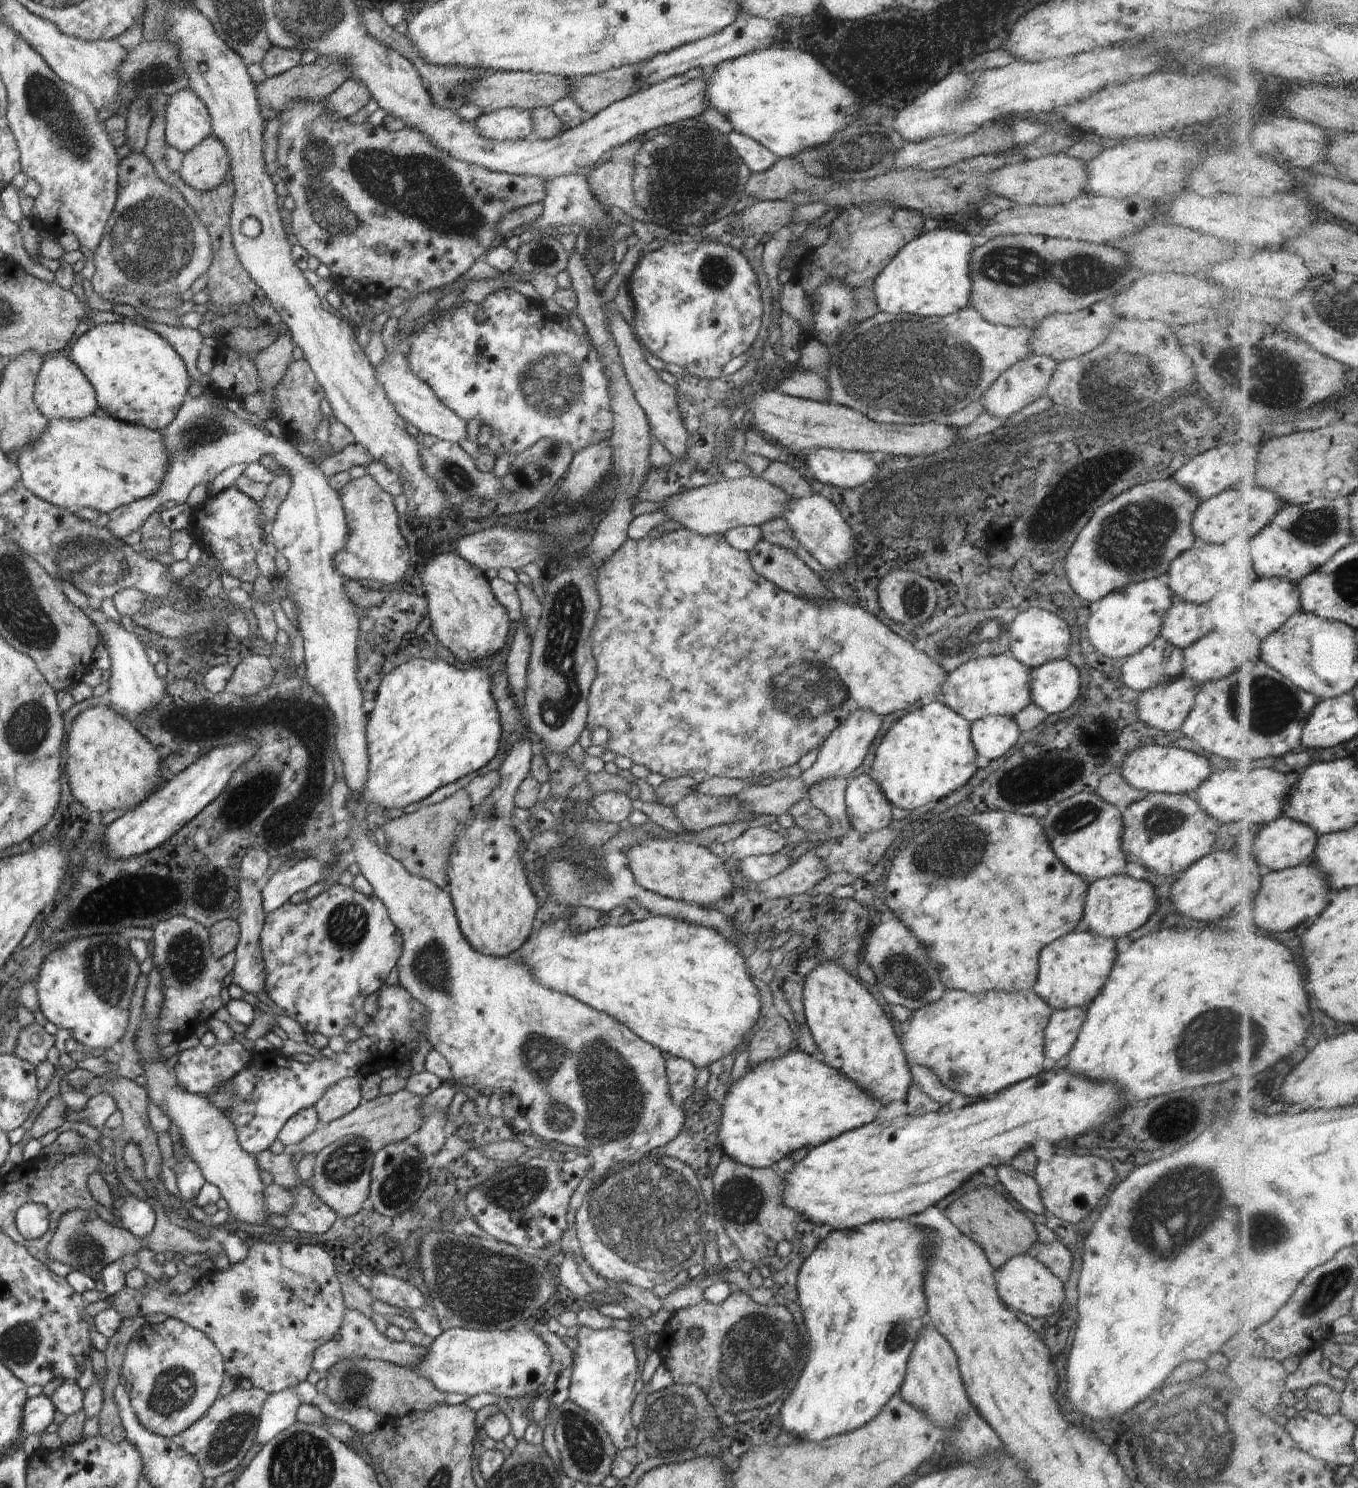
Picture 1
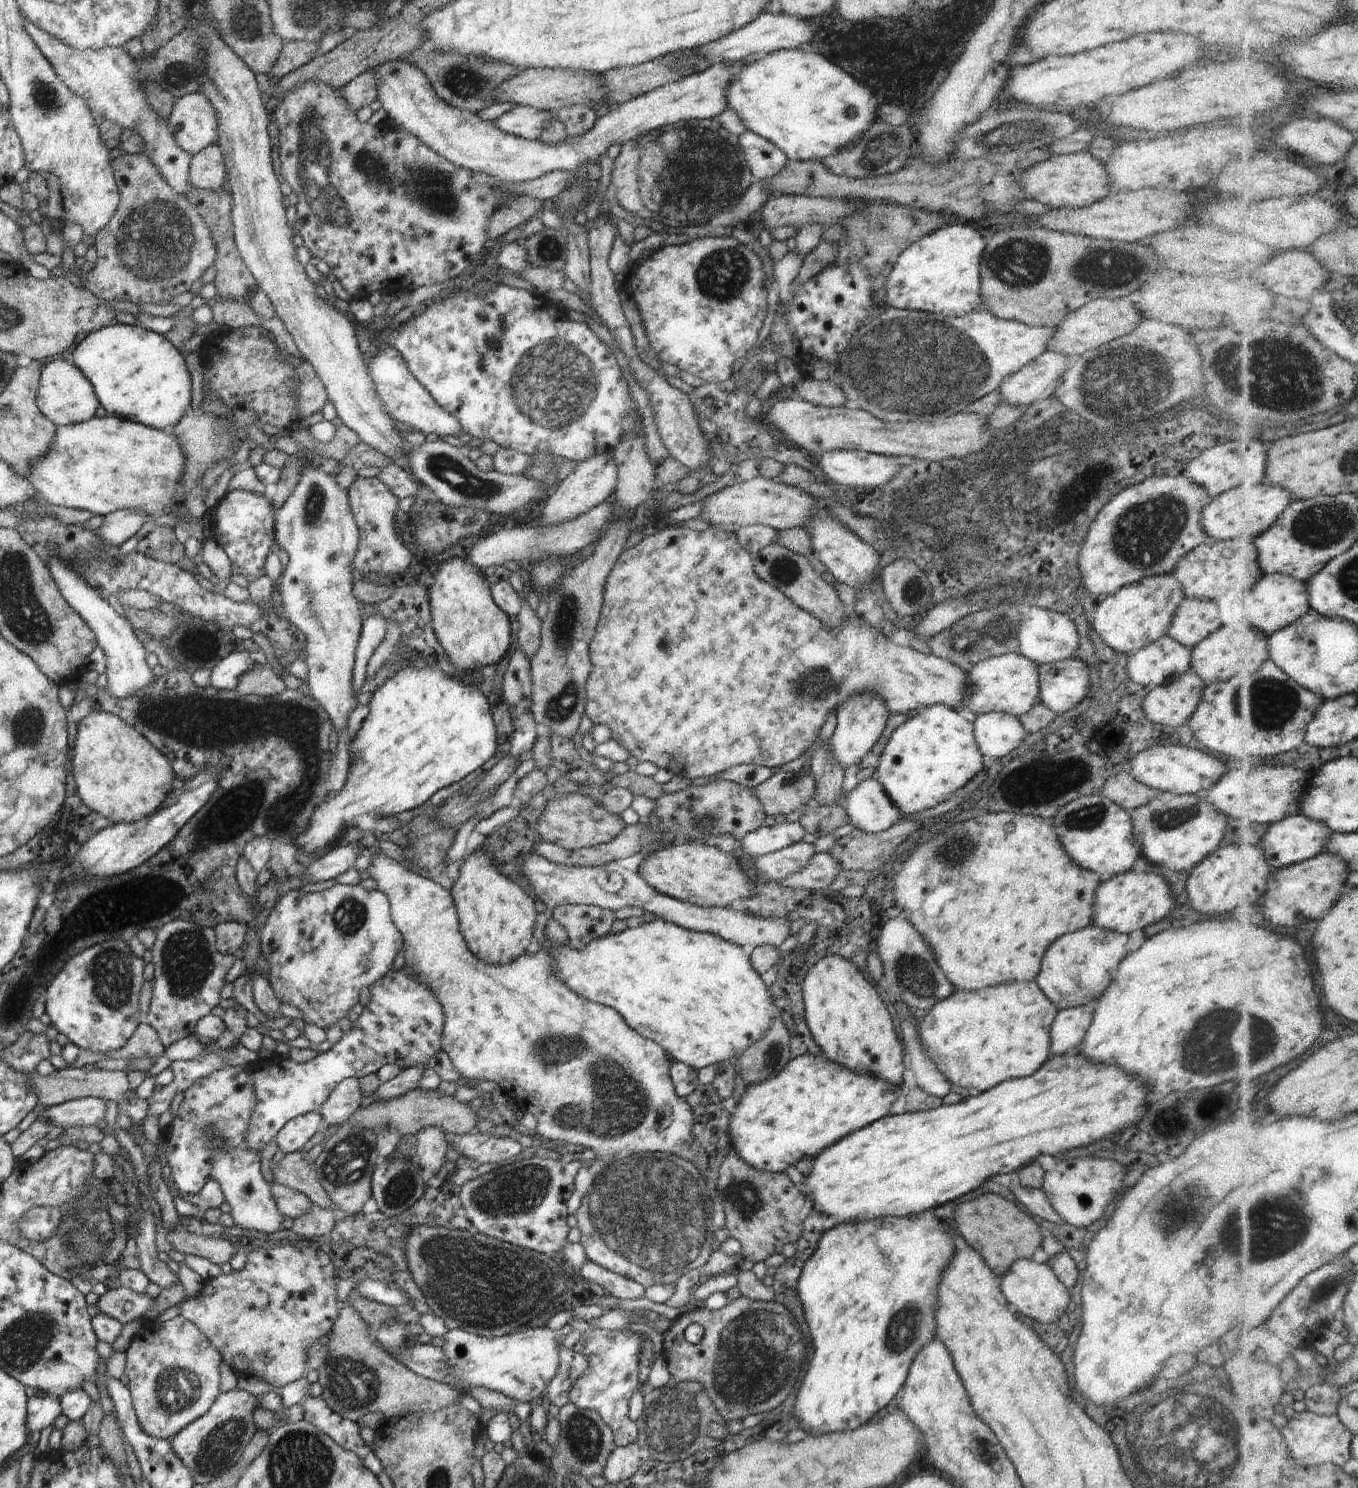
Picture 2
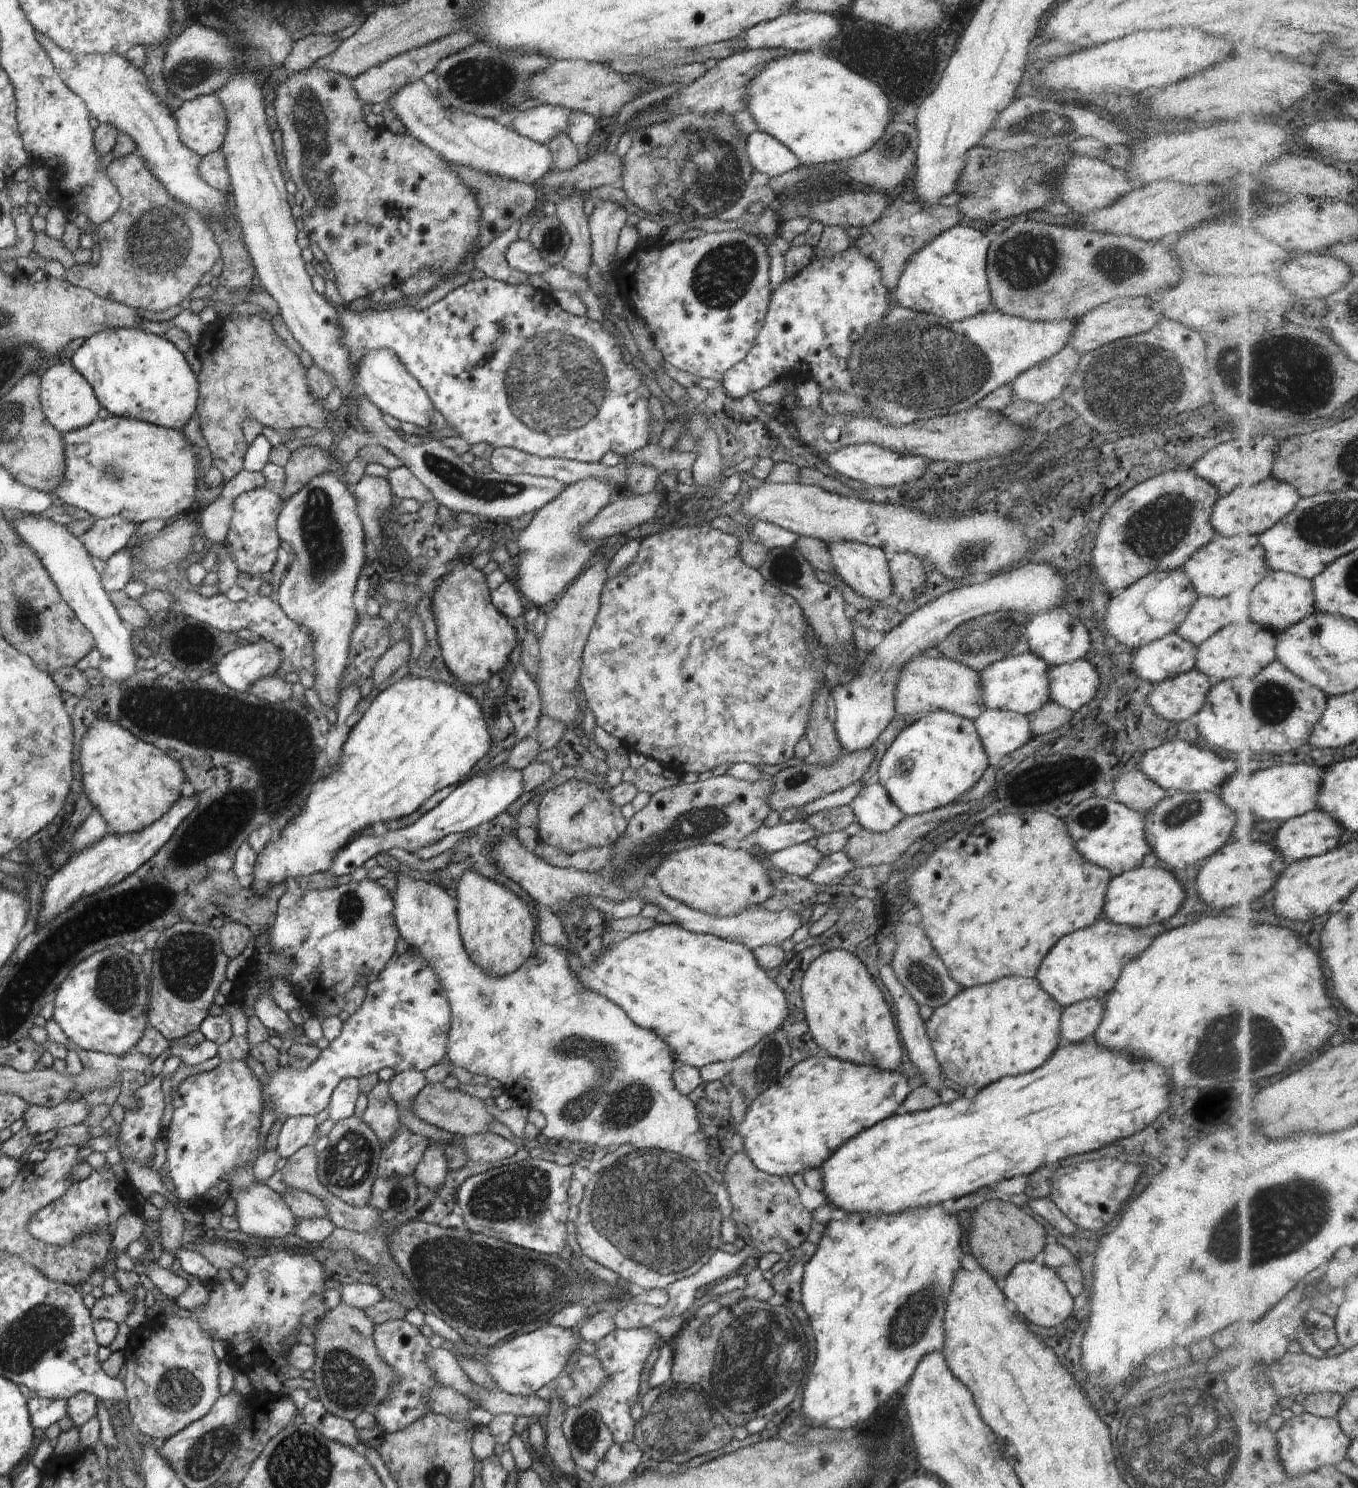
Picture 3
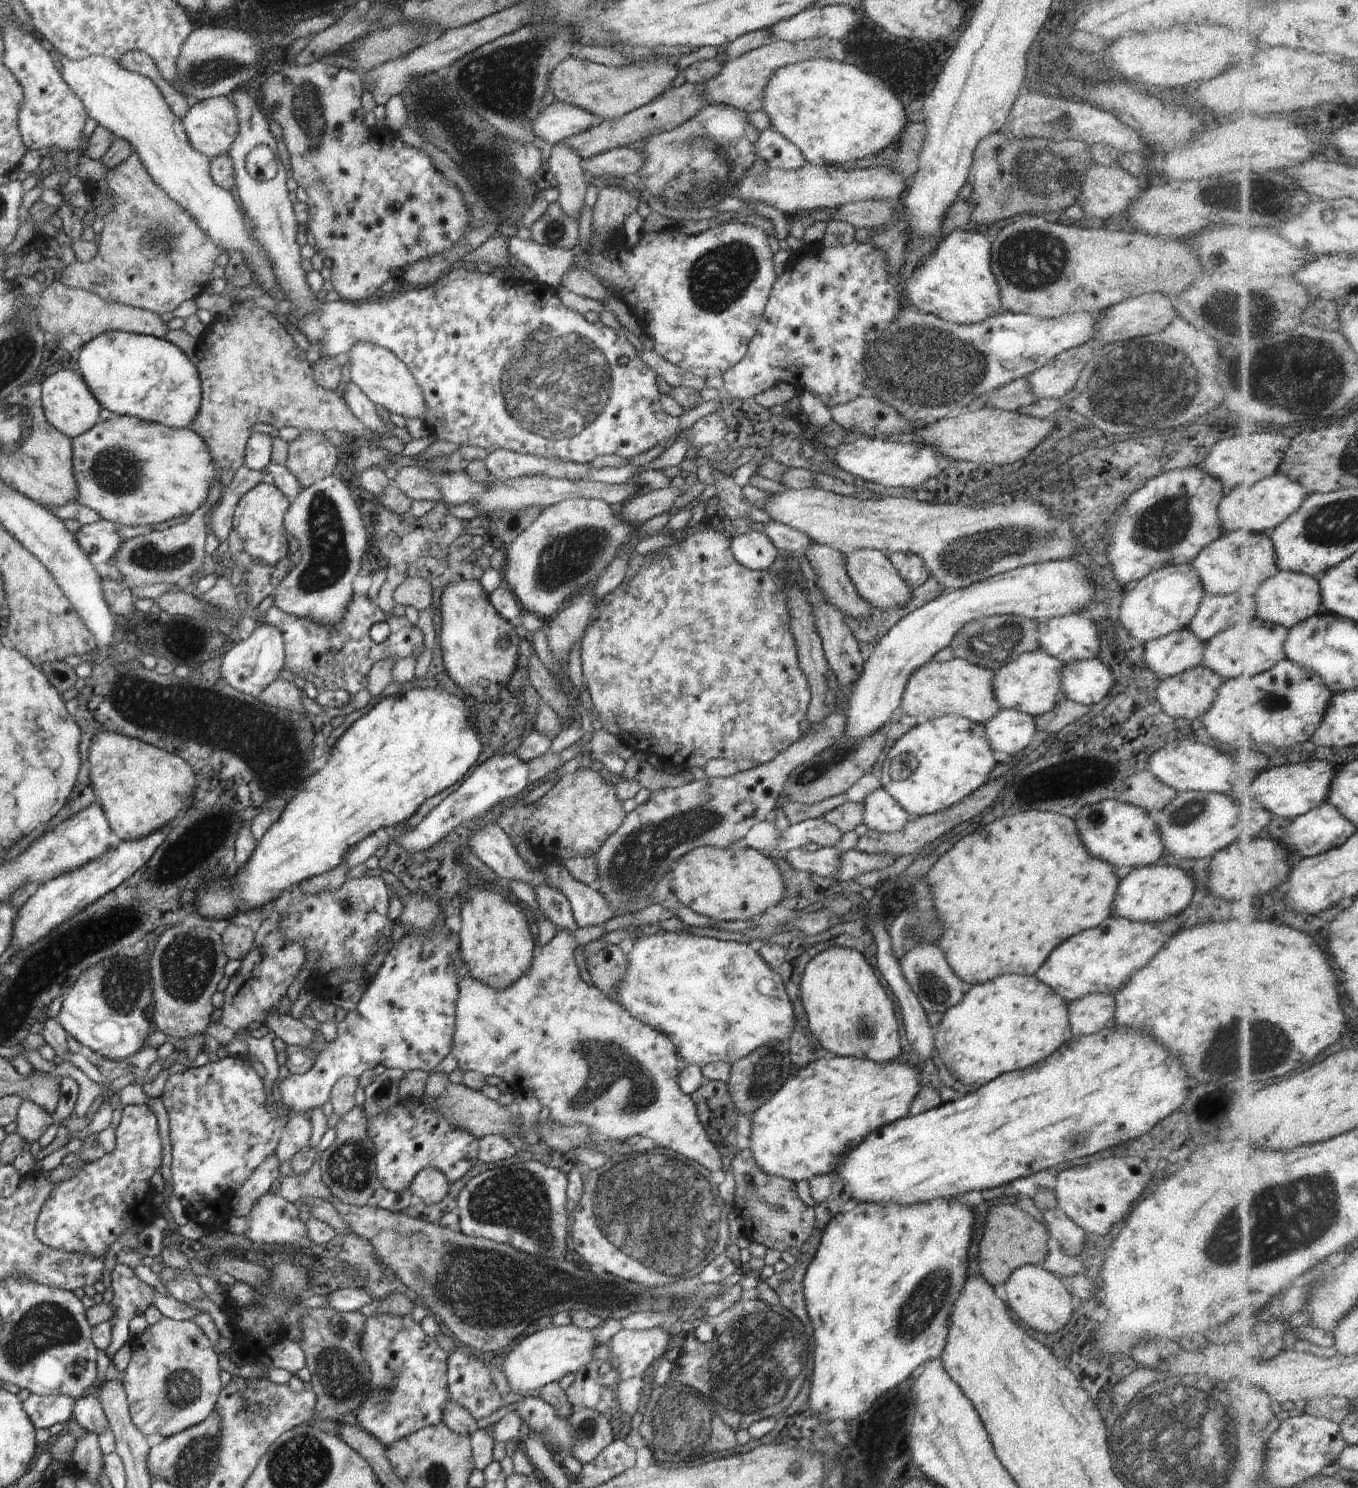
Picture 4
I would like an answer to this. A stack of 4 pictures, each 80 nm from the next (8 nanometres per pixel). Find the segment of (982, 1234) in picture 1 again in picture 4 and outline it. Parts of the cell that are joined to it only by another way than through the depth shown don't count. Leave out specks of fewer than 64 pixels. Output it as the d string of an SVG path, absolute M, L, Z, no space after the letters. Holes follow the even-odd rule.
M998 1205L988 1212L979 1244L979 1272L990 1286L1005 1284L1012 1272L1026 1265L1040 1264L1048 1254L1047 1227L1016 1205Z

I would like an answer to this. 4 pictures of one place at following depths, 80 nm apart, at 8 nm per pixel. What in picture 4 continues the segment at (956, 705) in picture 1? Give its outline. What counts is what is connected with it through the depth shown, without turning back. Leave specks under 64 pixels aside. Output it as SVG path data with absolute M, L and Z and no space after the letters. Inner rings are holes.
M1042 647L1020 653L1009 663L994 671L994 696L1002 709L1012 709L1033 717L1045 715L1066 700L1061 687L1063 666L1061 660L1050 656Z

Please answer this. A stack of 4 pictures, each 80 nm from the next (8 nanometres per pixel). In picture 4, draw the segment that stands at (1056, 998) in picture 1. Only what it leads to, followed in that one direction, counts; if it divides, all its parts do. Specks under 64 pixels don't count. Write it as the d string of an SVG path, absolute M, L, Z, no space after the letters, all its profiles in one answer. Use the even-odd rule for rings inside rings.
M1110 915L1096 928L1079 932L1068 940L1062 941L1035 972L1035 975L1058 993L1067 1004L1086 995L1102 993L1113 995L1129 981L1130 975L1144 968L1156 953L1169 942L1174 934L1183 927L1180 915L1168 918L1172 920L1173 934L1164 934L1164 921L1147 923L1131 921L1124 917Z

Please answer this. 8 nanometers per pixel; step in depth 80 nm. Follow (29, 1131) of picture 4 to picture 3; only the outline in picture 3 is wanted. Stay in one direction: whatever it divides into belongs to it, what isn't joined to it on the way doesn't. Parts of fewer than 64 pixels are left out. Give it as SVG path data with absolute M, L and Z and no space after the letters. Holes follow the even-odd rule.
M62 1101L51 1109L38 1105L29 1105L22 1115L23 1128L30 1131L38 1138L46 1138L55 1133L57 1129L63 1129L84 1122L92 1107L84 1101L68 1103Z

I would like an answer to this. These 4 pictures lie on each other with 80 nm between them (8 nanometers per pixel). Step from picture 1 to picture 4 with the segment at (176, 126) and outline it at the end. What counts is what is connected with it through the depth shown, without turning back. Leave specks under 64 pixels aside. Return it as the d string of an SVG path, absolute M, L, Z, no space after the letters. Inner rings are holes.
M214 97L202 99L190 106L184 120L180 120L185 128L190 144L204 156L213 159L228 155L232 144L239 133L238 109L230 97Z

